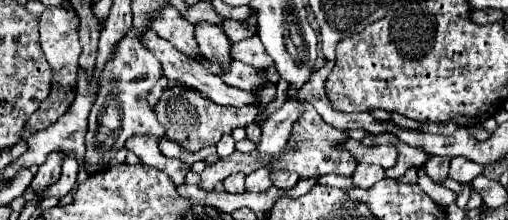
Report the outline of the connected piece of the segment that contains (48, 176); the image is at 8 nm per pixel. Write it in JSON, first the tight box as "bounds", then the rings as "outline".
{"bounds":[31,150,65,196],"outline":[[[53,150],[51,154],[47,154],[45,164],[39,166],[39,172],[35,174],[35,178],[33,178],[33,182],[31,182],[31,186],[33,186],[33,190],[35,190],[37,196],[39,196],[39,190],[41,190],[41,188],[53,184],[53,182],[59,178],[63,160],[65,160],[65,152]]]}

